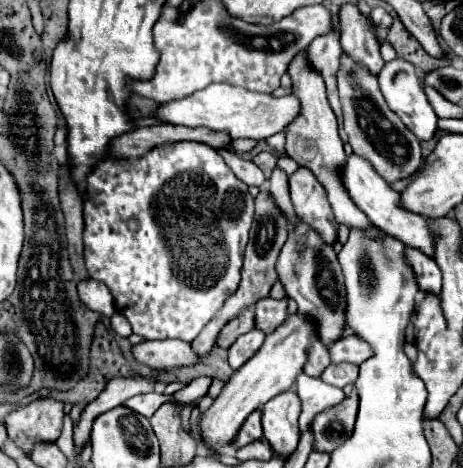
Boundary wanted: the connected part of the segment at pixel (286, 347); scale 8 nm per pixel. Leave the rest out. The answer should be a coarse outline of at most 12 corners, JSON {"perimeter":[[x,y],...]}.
{"perimeter":[[288,316],[200,414],[220,450],[244,420],[290,390],[318,340]]}

